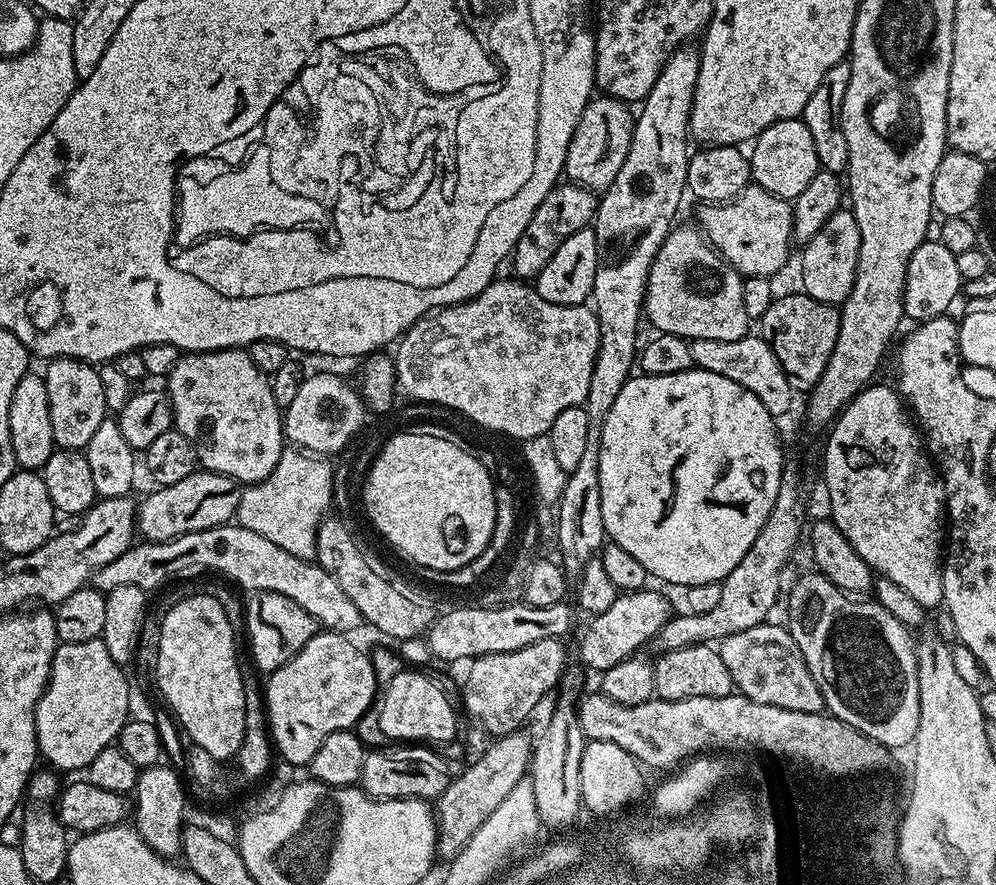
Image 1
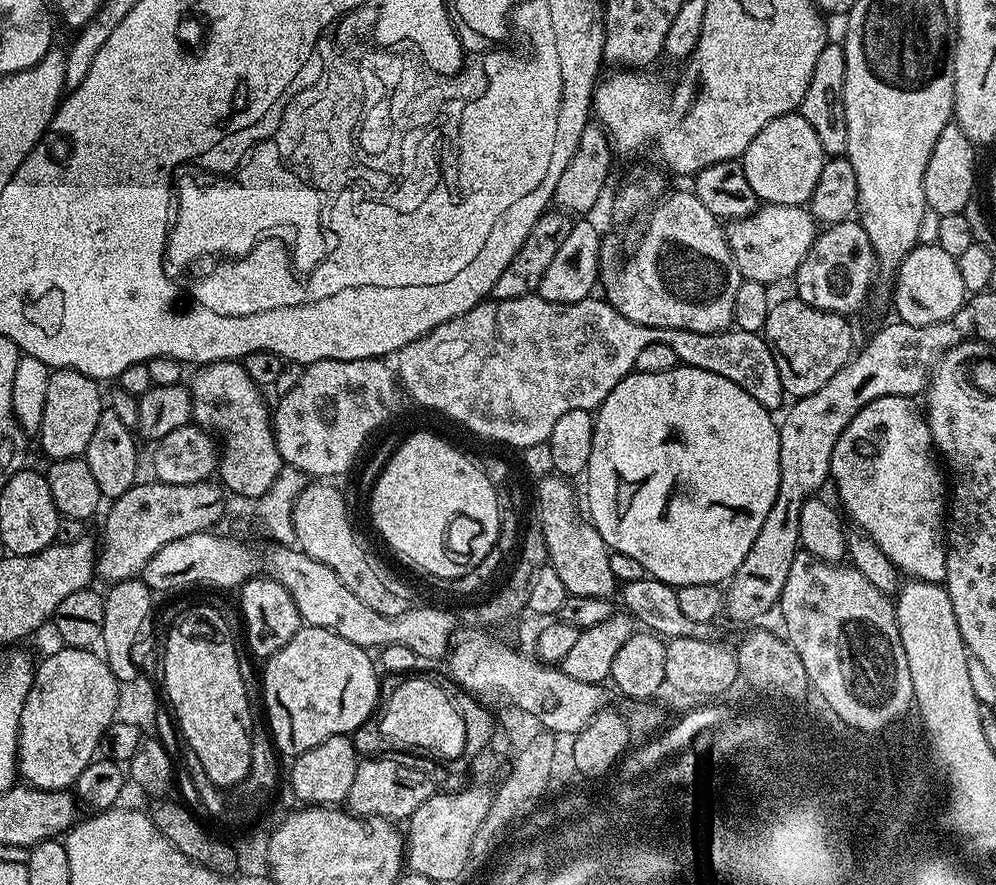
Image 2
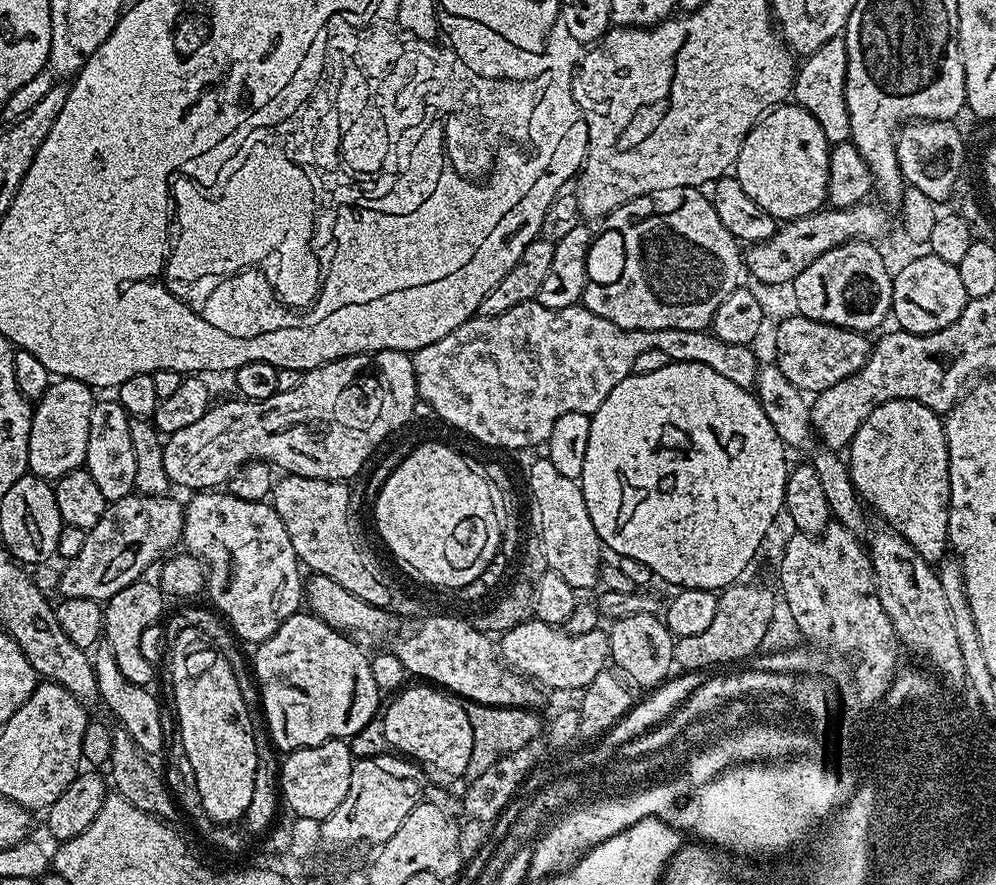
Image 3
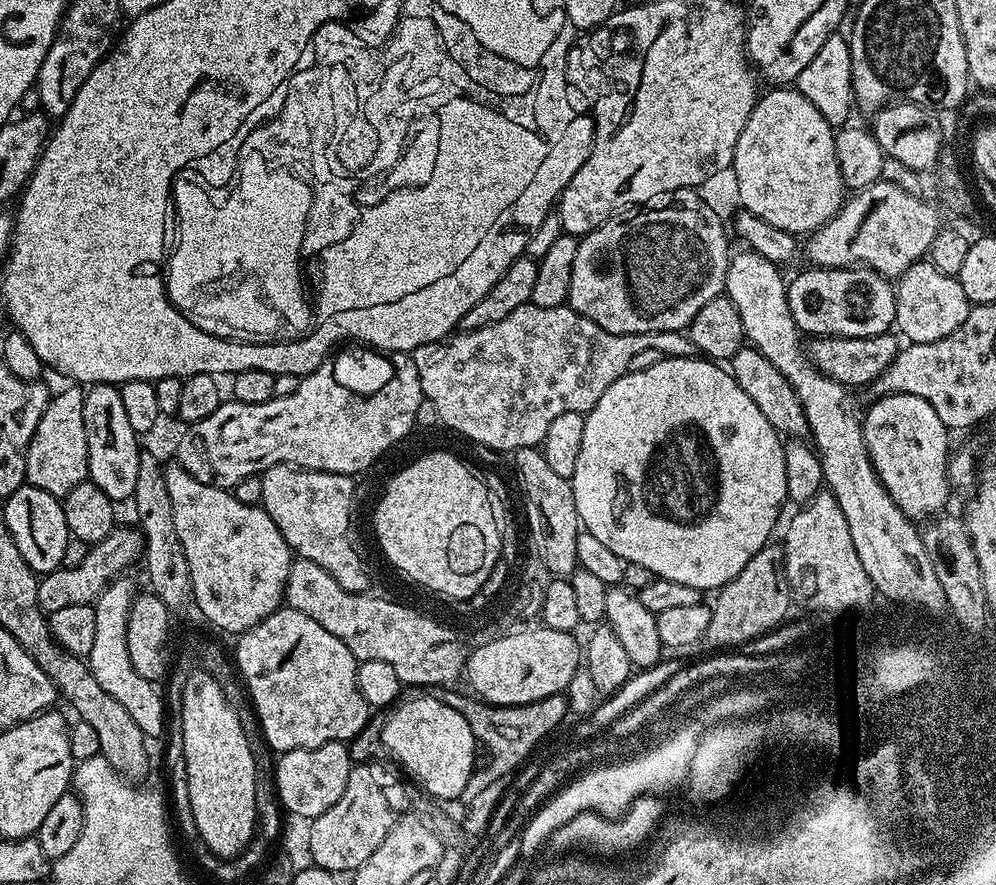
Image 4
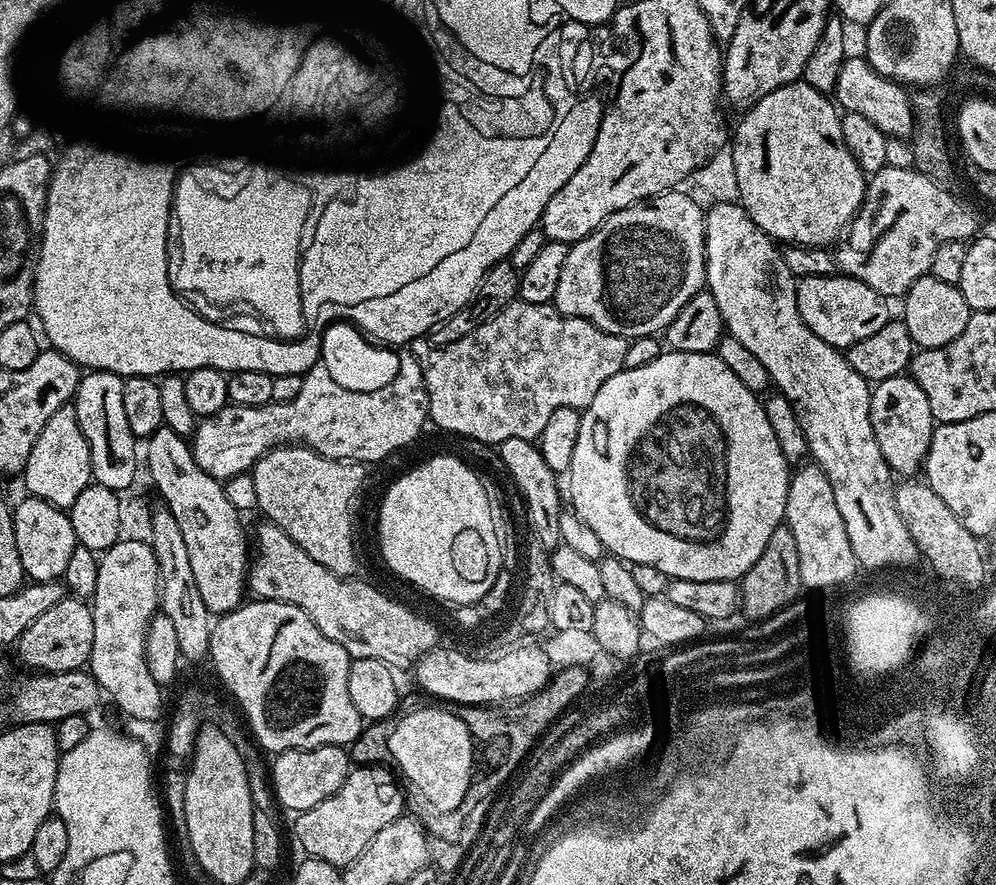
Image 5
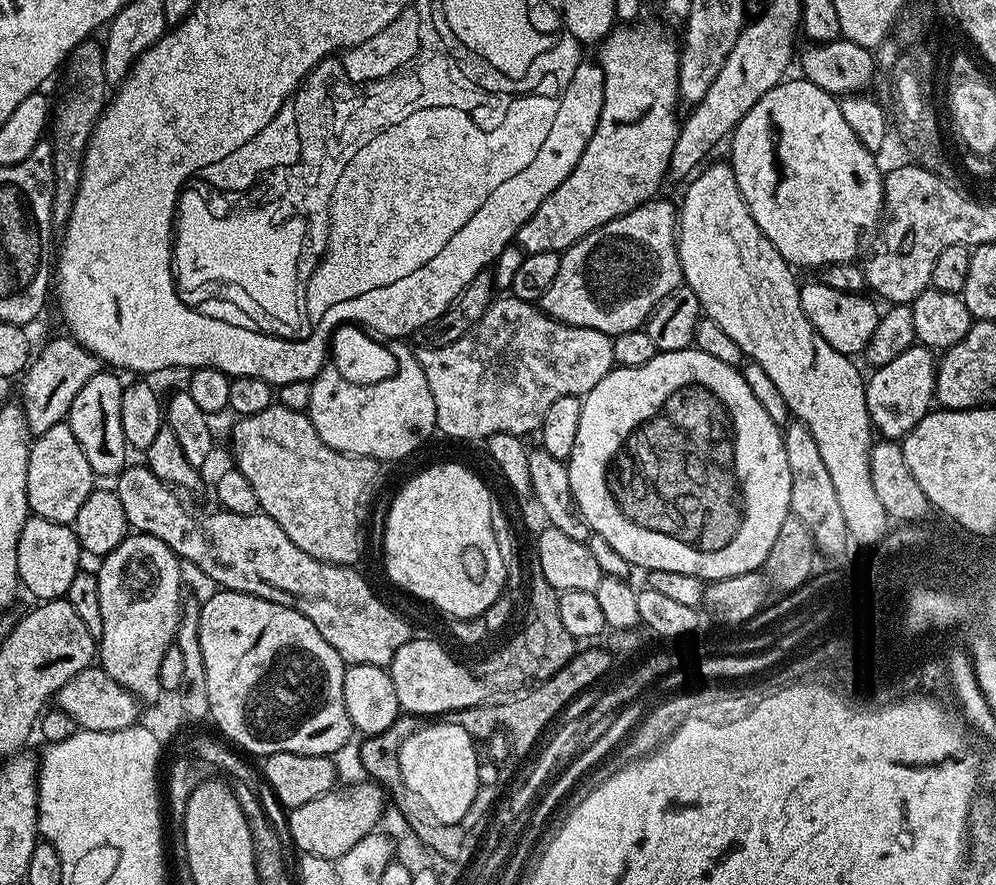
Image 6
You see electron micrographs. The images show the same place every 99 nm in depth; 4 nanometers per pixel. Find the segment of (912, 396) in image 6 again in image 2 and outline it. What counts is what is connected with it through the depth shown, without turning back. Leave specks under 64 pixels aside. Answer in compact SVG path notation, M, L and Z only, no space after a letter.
M887 396L862 406L862 410L854 414L850 426L842 430L835 444L834 454L831 455L830 476L844 503L846 516L848 511L847 519L852 519L851 523L855 527L874 538L882 554L886 554L886 558L890 558L890 562L894 562L894 566L905 577L925 580L931 584L944 584L948 557L946 476L934 451L925 413L921 409L919 412L912 404L915 403L907 396Z

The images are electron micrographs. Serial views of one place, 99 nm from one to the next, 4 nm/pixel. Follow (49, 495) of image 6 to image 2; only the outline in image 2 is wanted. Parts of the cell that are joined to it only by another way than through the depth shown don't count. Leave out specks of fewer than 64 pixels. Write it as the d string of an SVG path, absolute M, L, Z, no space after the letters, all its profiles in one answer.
M58 368L52 372L50 387L46 389L46 411L42 414L42 426L38 433L40 448L49 461L83 457L90 446L90 437L106 404L100 401L101 385L86 374L69 368Z

